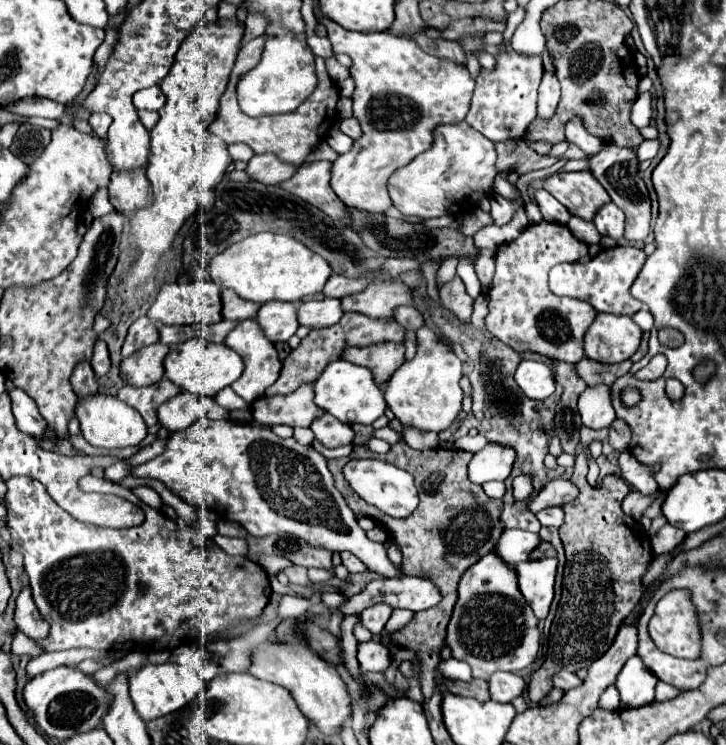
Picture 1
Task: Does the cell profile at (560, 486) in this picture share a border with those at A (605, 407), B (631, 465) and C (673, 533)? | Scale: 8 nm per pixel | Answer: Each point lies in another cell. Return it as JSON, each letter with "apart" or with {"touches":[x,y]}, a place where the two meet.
{"A":"apart","B":"apart","C":"apart"}

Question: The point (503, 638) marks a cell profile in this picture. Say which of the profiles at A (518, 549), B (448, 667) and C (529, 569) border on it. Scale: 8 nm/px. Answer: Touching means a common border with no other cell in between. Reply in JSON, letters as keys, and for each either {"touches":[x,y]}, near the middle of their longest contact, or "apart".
{"A":{"touches":[501,560]},"B":{"touches":[467,663]},"C":{"touches":[523,596]}}

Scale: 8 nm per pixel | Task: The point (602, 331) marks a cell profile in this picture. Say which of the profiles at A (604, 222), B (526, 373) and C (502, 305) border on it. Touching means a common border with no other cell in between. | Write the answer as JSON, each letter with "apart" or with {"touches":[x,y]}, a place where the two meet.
{"A":"apart","B":"apart","C":{"touches":[584,334]}}

